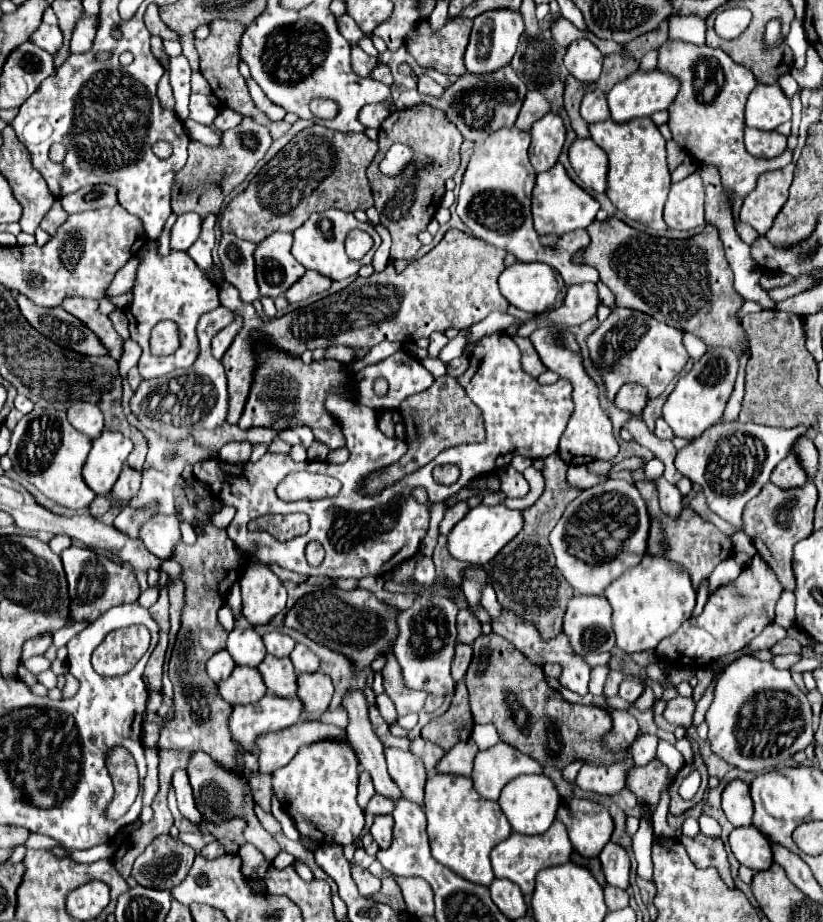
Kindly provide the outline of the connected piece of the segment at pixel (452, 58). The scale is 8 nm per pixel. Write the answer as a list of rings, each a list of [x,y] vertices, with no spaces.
[[[449,18],[446,25],[437,32],[431,30],[427,20],[417,20],[415,26],[409,30],[409,34],[405,38],[405,44],[408,44],[406,45],[408,52],[423,68],[432,68],[439,70],[441,74],[453,74],[453,76],[465,74],[463,54],[465,54],[465,48],[467,48],[467,42],[469,42],[473,20],[469,20],[469,18]]]

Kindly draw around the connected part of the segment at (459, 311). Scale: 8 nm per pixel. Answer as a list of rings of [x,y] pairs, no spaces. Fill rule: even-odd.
[[[451,228],[445,238],[423,258],[413,260],[403,274],[397,274],[389,264],[383,272],[375,272],[369,278],[357,278],[345,290],[331,294],[319,302],[313,302],[305,310],[295,310],[273,322],[263,322],[253,304],[245,304],[239,298],[239,292],[229,282],[219,284],[221,304],[231,312],[243,318],[243,328],[235,336],[231,348],[223,356],[223,366],[229,386],[229,414],[227,424],[237,424],[243,412],[243,406],[249,396],[249,386],[255,370],[255,352],[251,350],[251,332],[263,330],[271,336],[273,344],[281,350],[301,356],[305,348],[333,346],[343,344],[355,350],[361,350],[361,358],[383,340],[411,342],[419,338],[429,338],[431,332],[445,332],[447,328],[467,328],[475,322],[481,322],[491,312],[507,310],[507,300],[499,292],[497,278],[503,272],[505,250],[495,248],[479,238],[473,238],[461,230]]]

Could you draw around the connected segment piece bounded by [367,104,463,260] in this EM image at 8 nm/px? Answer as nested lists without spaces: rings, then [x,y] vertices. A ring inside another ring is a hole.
[[[419,104],[407,110],[395,110],[383,120],[379,128],[379,152],[371,162],[371,166],[367,168],[367,178],[371,182],[375,208],[381,216],[381,224],[391,232],[391,238],[393,238],[393,246],[391,246],[393,260],[395,258],[411,260],[421,248],[417,234],[425,230],[431,218],[435,216],[441,204],[441,196],[445,194],[445,180],[453,178],[453,174],[459,168],[461,142],[463,142],[463,136],[459,134],[455,124],[447,122],[441,110],[435,110],[427,104]],[[395,142],[401,142],[413,148],[415,162],[397,178],[389,178],[379,170],[379,162]]]

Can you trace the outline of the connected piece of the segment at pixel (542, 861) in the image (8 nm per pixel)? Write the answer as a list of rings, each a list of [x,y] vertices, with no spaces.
[[[555,820],[553,826],[541,836],[525,836],[525,834],[513,832],[507,840],[499,842],[491,850],[491,864],[493,864],[493,872],[497,878],[507,878],[507,880],[515,882],[521,888],[521,892],[525,896],[529,896],[529,894],[533,894],[533,880],[535,880],[537,872],[543,868],[549,868],[549,866],[569,862],[571,852],[573,852],[573,846],[569,842],[567,830],[561,822]]]

